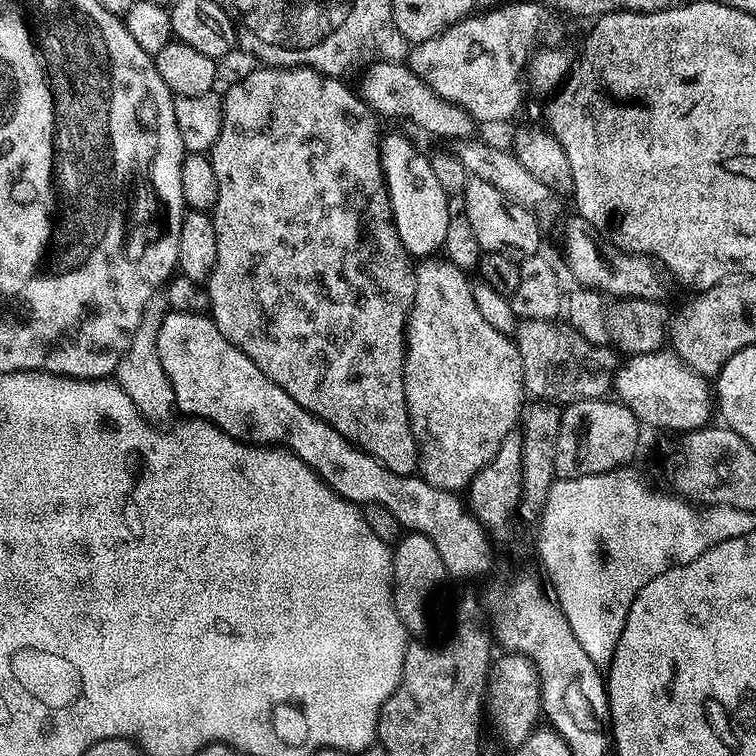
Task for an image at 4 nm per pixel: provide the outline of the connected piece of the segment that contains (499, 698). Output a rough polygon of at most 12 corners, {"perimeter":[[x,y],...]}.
{"perimeter":[[500,654],[488,673],[486,720],[508,750],[542,720],[531,660]]}

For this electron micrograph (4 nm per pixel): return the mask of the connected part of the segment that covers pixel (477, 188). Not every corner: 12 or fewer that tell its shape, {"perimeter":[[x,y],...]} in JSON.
{"perimeter":[[469,178],[466,214],[481,253],[537,255],[537,213]]}

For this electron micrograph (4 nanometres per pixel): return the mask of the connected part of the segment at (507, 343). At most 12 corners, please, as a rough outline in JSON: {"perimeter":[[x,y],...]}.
{"perimeter":[[447,258],[415,265],[419,475],[459,493],[526,403],[522,358]]}

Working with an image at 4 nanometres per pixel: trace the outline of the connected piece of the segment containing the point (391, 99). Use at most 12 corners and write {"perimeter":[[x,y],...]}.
{"perimeter":[[407,63],[363,69],[358,95],[377,117],[409,120],[450,140],[473,135]]}

